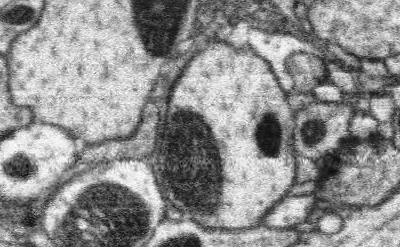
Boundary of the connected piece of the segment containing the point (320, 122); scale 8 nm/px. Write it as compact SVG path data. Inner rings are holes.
M347 97L343 102L315 101L310 106L295 112L295 126L293 132L294 149L297 155L312 160L326 158L334 150L340 149L348 139L350 120L356 114L353 98Z

